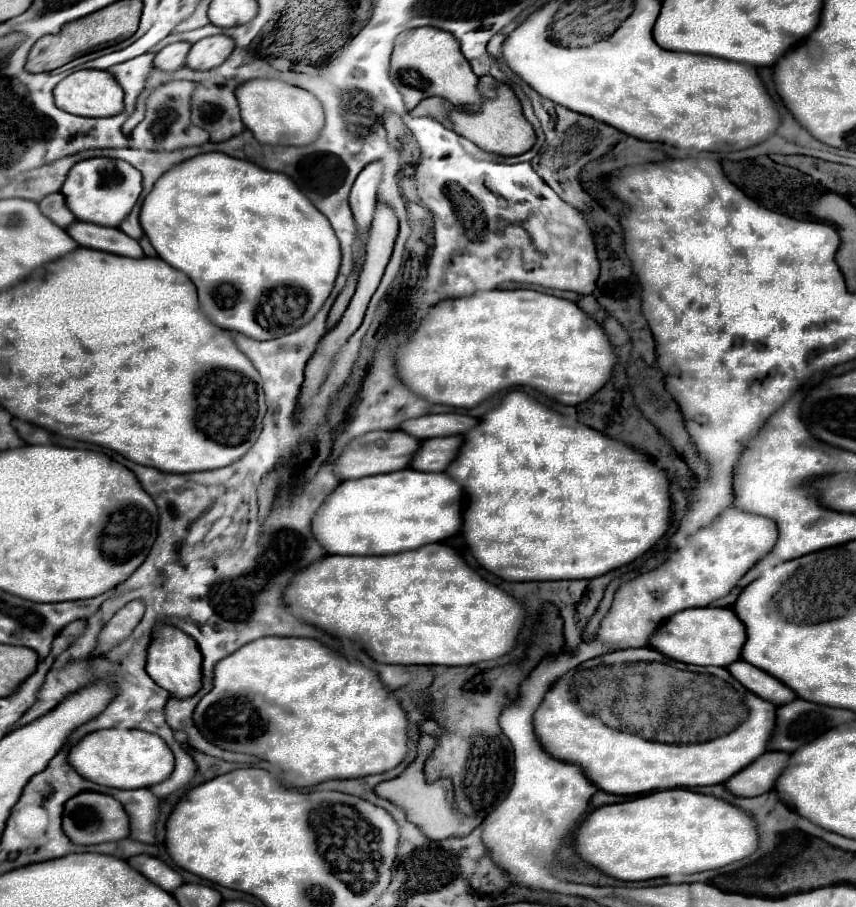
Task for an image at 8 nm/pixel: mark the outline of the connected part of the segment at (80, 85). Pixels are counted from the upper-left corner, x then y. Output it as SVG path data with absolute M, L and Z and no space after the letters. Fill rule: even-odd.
M83 69L71 73L55 87L55 103L59 109L81 117L113 117L123 111L123 89L109 71Z

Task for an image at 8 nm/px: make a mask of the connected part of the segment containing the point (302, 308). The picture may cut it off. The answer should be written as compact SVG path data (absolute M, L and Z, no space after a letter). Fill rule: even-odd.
M203 153L197 159L193 157L191 161L183 161L183 165L175 165L175 169L169 169L153 187L153 191L145 197L143 207L141 207L141 227L145 231L145 235L149 237L151 245L155 247L157 255L167 261L171 267L187 273L187 277L191 277L191 281L197 287L197 295L199 295L199 305L203 309L203 313L207 313L207 317L211 317L211 321L215 321L215 325L219 325L221 329L229 329L229 331L239 331L251 339L275 339L287 333L293 333L297 329L301 329L303 325L307 325L317 311L323 307L325 299L329 297L333 283L337 279L339 267L341 267L341 247L339 247L339 239L335 235L335 231L331 229L327 217L323 217L323 213L319 213L315 209L315 205L309 201L309 197L295 185L295 181L285 175L285 173L275 173L275 171L267 171L261 169L259 165L245 161L245 159L235 159L229 157L225 153Z

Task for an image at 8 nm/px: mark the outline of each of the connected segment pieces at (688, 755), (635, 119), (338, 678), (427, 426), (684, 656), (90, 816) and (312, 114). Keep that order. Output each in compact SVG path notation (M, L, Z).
M561 681L535 711L535 731L539 733L539 741L551 749L551 755L561 761L577 761L601 791L613 795L645 795L675 787L725 783L767 751L775 721L777 707L761 697L751 697L751 717L747 717L747 725L739 725L723 737L697 745L655 743L635 733L611 729L599 717L585 713L575 701L571 687L563 687Z
M551 1L535 11L503 43L507 65L543 97L549 97L567 109L575 109L577 113L587 113L637 139L659 141L677 149L731 153L755 147L775 135L781 117L753 65L709 55L665 51L653 41L653 25L661 3L637 3L627 21L623 21L611 37L583 49L563 49L563 45L551 45L551 41L547 41L547 25L551 25L551 17L557 11L555 5L557 1Z
M261 637L261 639L255 639L247 645L243 645L243 649L237 649L223 661L219 661L215 665L213 689L199 701L199 705L195 709L195 725L199 731L203 731L207 741L211 741L213 745L219 745L221 749L249 753L249 755L269 761L271 765L277 765L281 771L293 771L297 775L299 787L313 787L323 781L329 781L329 779L357 779L357 777L367 777L367 775L375 775L375 773L385 773L389 769L395 769L399 763L403 763L403 759L407 757L407 749L409 749L407 747L407 739L409 739L407 737L407 713L401 707L399 699L391 693L391 689L387 689L383 685L381 677L373 669L365 667L359 659L333 651L331 647L327 647L325 643L321 643L317 639L301 639L301 637Z
M441 413L441 415L427 415L419 419L409 419L401 425L401 431L411 433L419 439L431 437L447 437L447 435L461 435L471 431L479 425L479 419L461 413Z
M701 607L701 609L687 609L683 613L675 613L671 621L665 621L663 629L659 629L659 633L655 635L655 641L651 641L651 647L681 663L727 667L741 659L745 641L747 641L745 625L743 621L739 621L733 609Z
M79 793L65 803L63 813L63 831L77 845L99 845L107 841L121 841L129 837L129 815L123 805L111 795L103 793Z
M253 79L237 87L235 91L241 119L261 145L311 145L325 127L325 113L321 101L305 89L287 85L277 79Z

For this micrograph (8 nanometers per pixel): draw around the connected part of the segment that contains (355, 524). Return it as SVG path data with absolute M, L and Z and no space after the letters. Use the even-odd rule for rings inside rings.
M415 469L371 475L363 479L343 481L327 499L327 505L315 517L315 537L331 555L389 555L413 551L423 545L449 539L463 527L463 487L447 477L447 473L423 473Z

